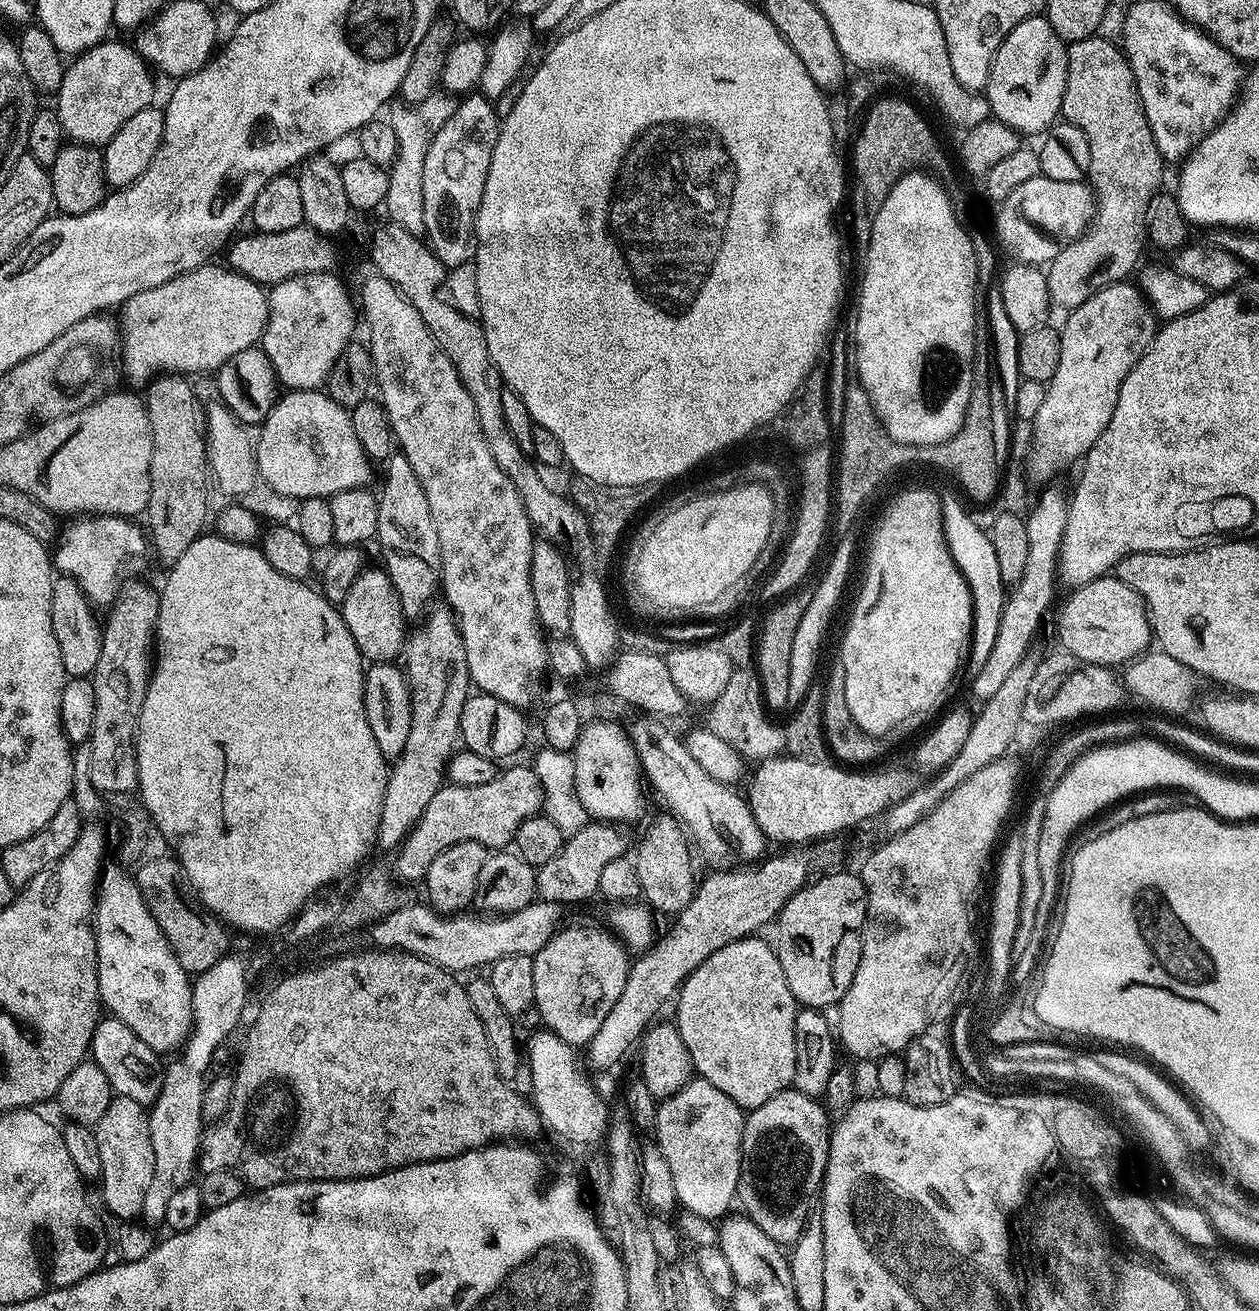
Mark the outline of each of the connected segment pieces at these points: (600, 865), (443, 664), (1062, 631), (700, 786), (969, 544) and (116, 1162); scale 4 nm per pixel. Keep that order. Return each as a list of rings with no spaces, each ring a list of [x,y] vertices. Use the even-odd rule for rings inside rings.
[[[590,822],[582,830],[565,839],[562,850],[550,862],[539,865],[536,873],[536,890],[539,899],[548,900],[557,906],[564,904],[580,904],[599,893],[598,878],[602,878],[602,870],[619,856],[629,850],[624,836],[615,823]]]
[[[447,607],[438,608],[428,626],[418,636],[407,639],[402,656],[412,691],[410,735],[406,738],[406,746],[402,746],[402,754],[395,757],[391,765],[375,839],[377,845],[391,850],[399,849],[418,818],[422,818],[422,810],[426,810],[430,798],[442,787],[442,773],[460,740],[462,706],[466,706],[470,695],[466,650],[456,629],[456,618]]]
[[[1114,574],[1079,585],[1073,592],[1076,593],[1061,606],[1060,621],[1056,624],[1056,632],[1060,635],[1059,647],[1063,651],[1074,654],[1074,658],[1082,658],[1082,662],[1124,666],[1153,643],[1144,599]]]
[[[636,714],[632,725],[626,728],[626,735],[636,751],[636,759],[647,783],[649,780],[661,798],[673,808],[671,811],[683,822],[691,837],[694,840],[696,838],[697,842],[700,843],[705,858],[716,863],[713,865],[726,869],[748,866],[759,861],[765,855],[766,837],[762,834],[747,799],[741,793],[739,796],[733,785],[718,782],[718,778],[710,778],[710,774],[706,774],[706,770],[702,770],[702,766],[698,766],[698,762],[694,762],[694,758],[690,758],[690,752],[686,750],[681,737],[675,736],[664,724],[667,723],[659,716]]]
[[[952,492],[943,493],[940,496],[940,509],[948,549],[958,570],[964,575],[964,580],[972,595],[972,634],[968,648],[970,660],[968,662],[967,659],[964,668],[964,671],[966,670],[965,681],[970,682],[978,676],[979,671],[986,664],[987,655],[994,646],[994,638],[998,638],[998,622],[1002,622],[1006,585],[1002,573],[998,571],[998,557],[994,554],[994,546],[990,546],[987,531],[964,509],[965,501],[961,500]]]
[[[113,1095],[106,1114],[94,1126],[98,1138],[98,1154],[102,1154],[102,1170],[98,1177],[104,1204],[117,1216],[117,1221],[132,1222],[144,1211],[146,1190],[154,1178],[154,1146],[150,1142],[149,1109],[134,1098]]]

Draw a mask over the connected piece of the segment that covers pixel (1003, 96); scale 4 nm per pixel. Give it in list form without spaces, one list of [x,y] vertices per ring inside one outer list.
[[[1037,14],[1018,22],[1010,34],[998,46],[996,57],[990,70],[990,78],[986,89],[986,99],[989,102],[991,113],[995,119],[1001,120],[1006,126],[1010,126],[1015,132],[1025,137],[1032,136],[1035,132],[1047,133],[1053,124],[1057,123],[1060,116],[1062,98],[1066,90],[1066,74],[1068,73],[1068,50],[1065,41],[1050,26],[1047,15]]]

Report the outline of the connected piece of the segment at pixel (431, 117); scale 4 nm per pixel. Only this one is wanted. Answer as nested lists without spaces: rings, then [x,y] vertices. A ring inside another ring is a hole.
[[[437,94],[415,106],[400,106],[400,109],[390,116],[390,123],[397,135],[399,156],[388,173],[388,189],[382,208],[383,211],[388,211],[387,217],[393,223],[400,224],[410,230],[410,234],[418,237],[423,237],[426,230],[422,206],[422,165],[426,163],[426,150],[436,137],[436,132],[444,126],[446,118],[450,118],[450,114],[454,114],[456,109],[456,104],[447,99],[451,100],[447,95]]]

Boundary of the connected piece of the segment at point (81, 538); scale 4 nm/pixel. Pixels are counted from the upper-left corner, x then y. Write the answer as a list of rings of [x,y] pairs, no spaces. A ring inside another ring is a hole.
[[[80,514],[64,528],[54,548],[54,568],[61,576],[68,576],[81,589],[92,606],[112,606],[121,591],[120,579],[132,572],[150,556],[150,540],[145,529],[135,519],[126,516],[98,516]]]

